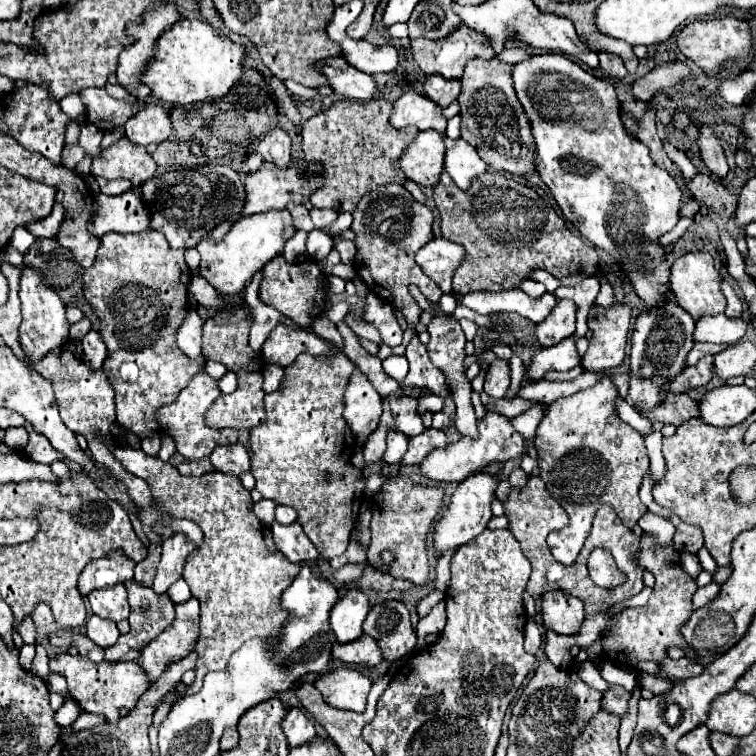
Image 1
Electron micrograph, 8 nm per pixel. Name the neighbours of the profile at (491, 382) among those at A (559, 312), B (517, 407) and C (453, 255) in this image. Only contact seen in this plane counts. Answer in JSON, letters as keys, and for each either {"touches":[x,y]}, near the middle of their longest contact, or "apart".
{"A":"apart","B":{"touches":[492,396]},"C":"apart"}

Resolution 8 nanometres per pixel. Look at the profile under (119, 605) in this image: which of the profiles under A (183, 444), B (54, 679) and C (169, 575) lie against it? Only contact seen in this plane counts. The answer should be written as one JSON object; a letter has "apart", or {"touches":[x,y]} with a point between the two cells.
{"A":"apart","B":"apart","C":"apart"}

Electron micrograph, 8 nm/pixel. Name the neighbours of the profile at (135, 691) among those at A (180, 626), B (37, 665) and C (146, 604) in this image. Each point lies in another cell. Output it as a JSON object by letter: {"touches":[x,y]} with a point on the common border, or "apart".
{"A":{"touches":[144,672]},"B":{"touches":[48,663]},"C":{"touches":[111,662]}}

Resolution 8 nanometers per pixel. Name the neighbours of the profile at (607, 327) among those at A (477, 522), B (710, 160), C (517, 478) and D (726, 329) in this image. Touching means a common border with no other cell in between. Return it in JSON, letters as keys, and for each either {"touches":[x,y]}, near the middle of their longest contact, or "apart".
{"A":"apart","B":"apart","C":"apart","D":"apart"}

